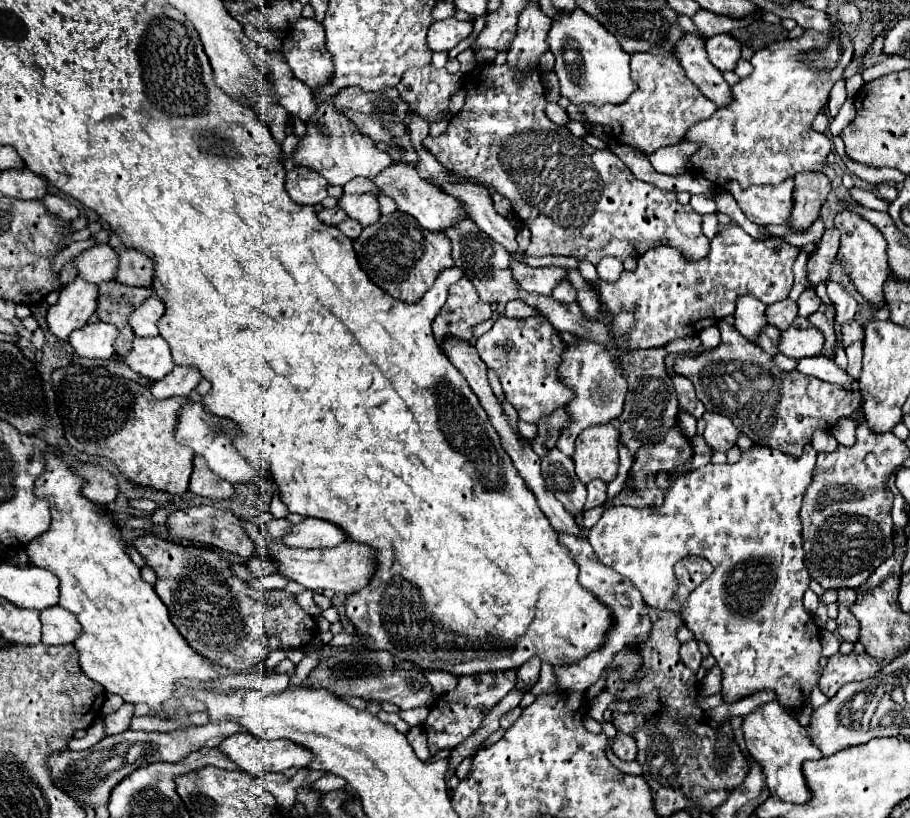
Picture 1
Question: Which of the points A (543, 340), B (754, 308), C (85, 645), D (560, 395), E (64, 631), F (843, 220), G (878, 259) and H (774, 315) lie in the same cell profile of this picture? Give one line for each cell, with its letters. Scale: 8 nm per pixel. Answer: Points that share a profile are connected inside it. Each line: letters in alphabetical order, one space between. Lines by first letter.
A D
B
C
E
F G
H

